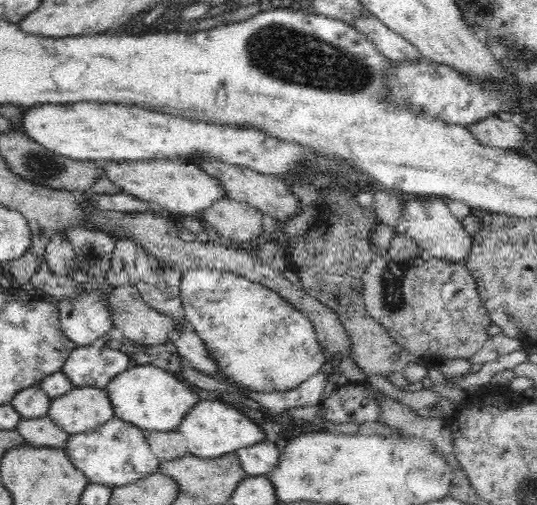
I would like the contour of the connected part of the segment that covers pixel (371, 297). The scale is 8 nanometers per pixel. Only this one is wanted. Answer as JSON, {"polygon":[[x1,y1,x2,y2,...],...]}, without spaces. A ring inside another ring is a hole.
{"polygon":[[396,233,386,255,380,255,368,265,362,275,362,297,369,315,405,347,413,360,426,363,431,359,469,359,489,338,491,318,482,304,476,280,465,263,449,263,446,259,436,259,428,251,423,254,410,236]]}

